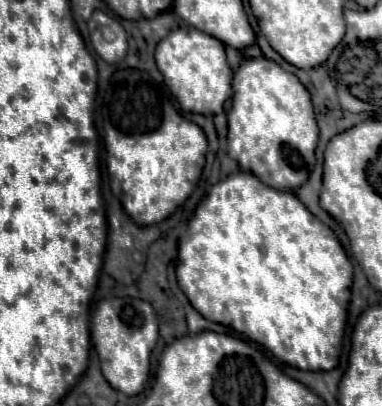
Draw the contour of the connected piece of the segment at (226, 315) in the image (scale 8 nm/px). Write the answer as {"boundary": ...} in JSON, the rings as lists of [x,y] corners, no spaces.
{"boundary":[[[250,172],[228,174],[198,204],[188,238],[178,246],[176,278],[190,304],[204,318],[234,328],[282,362],[300,370],[332,370],[338,364],[352,264],[332,230],[310,214],[296,194],[274,190]]]}

